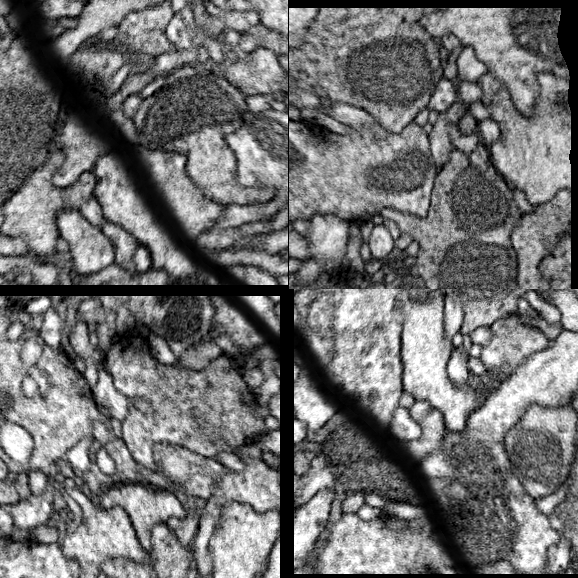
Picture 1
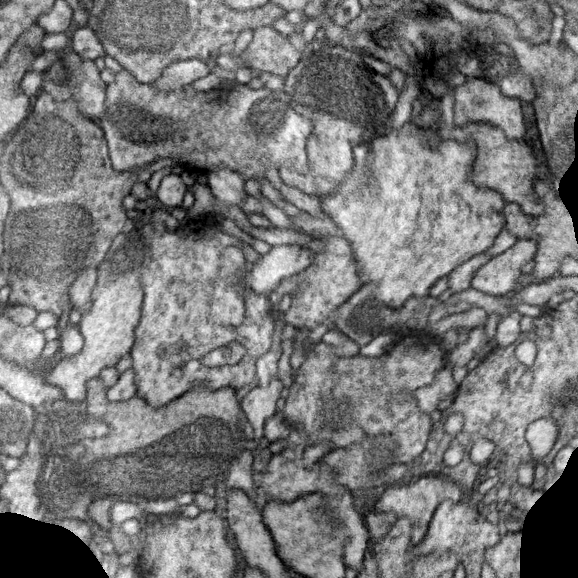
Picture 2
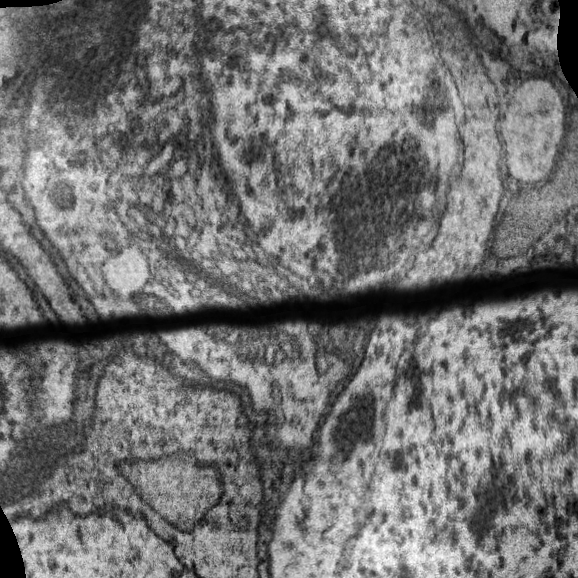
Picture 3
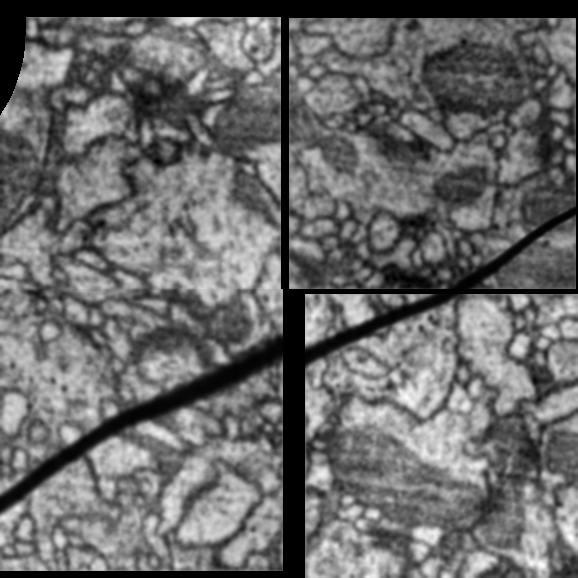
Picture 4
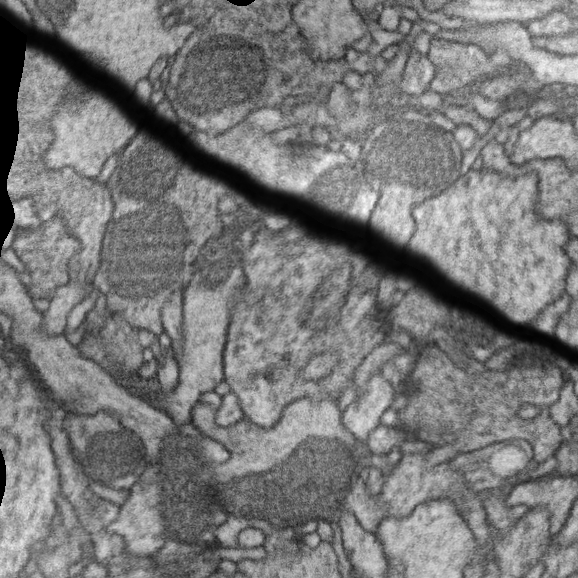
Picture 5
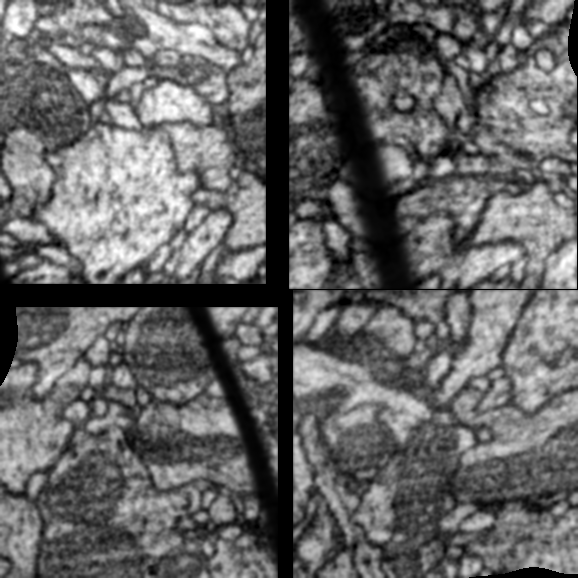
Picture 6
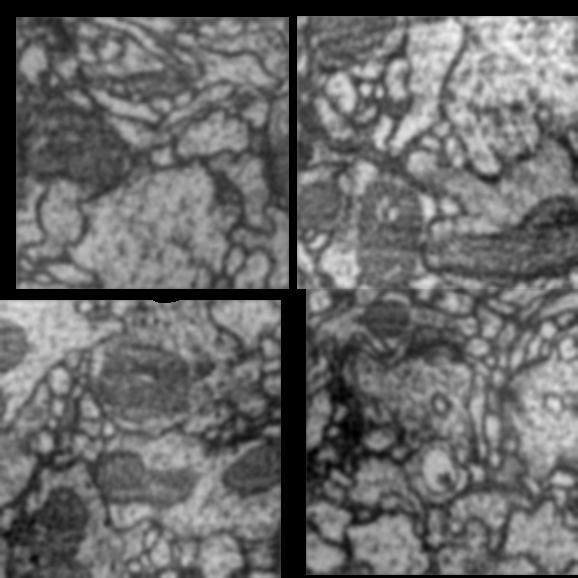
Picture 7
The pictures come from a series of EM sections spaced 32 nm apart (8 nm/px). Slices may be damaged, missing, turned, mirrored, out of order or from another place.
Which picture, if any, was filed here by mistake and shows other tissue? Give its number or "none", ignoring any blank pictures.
3

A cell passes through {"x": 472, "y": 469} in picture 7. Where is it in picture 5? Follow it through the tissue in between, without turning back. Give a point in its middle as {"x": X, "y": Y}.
{"x": 550, "y": 464}

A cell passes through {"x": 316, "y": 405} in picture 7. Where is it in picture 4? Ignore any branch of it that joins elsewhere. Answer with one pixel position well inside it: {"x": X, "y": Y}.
{"x": 316, "y": 406}

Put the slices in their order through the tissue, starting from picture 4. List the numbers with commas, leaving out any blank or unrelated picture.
4, 2, 1, 5, 6, 7

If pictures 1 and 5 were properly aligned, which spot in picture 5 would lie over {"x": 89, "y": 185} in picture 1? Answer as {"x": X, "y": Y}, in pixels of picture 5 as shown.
{"x": 575, "y": 254}

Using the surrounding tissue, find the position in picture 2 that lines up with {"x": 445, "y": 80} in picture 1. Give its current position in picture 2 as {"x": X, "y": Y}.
{"x": 85, "y": 29}

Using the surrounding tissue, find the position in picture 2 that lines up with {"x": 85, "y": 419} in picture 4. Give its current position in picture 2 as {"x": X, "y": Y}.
{"x": 473, "y": 435}

